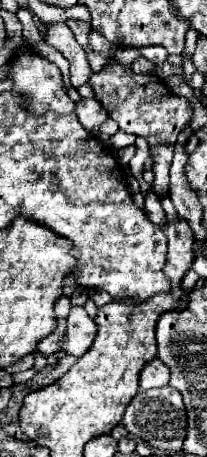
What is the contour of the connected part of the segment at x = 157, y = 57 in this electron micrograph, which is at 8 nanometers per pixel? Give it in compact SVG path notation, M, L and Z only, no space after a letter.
M150 46L150 48L142 48L140 50L140 54L144 56L144 58L148 58L150 62L154 62L154 64L164 64L166 60L168 60L168 52L164 50L164 48L160 48L160 46Z

